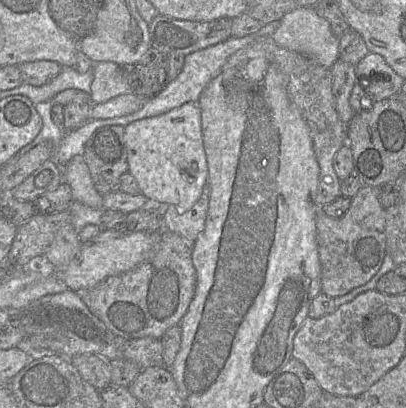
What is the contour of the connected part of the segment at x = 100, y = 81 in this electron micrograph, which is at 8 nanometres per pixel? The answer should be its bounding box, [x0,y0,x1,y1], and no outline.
[89,61,130,103]

